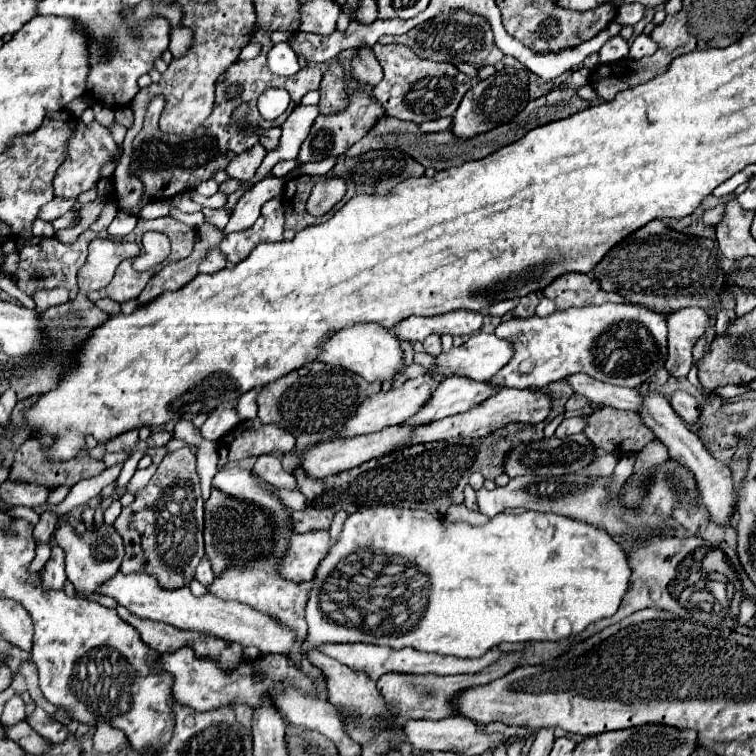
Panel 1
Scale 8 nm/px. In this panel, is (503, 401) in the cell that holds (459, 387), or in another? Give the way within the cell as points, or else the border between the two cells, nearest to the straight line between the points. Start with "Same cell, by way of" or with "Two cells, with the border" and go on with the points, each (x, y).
Two cells, with the border (438, 421), (451, 415), (465, 413), (465, 411), (477, 407), (485, 399), (492, 397), (495, 393), (499, 393), (502, 388)

